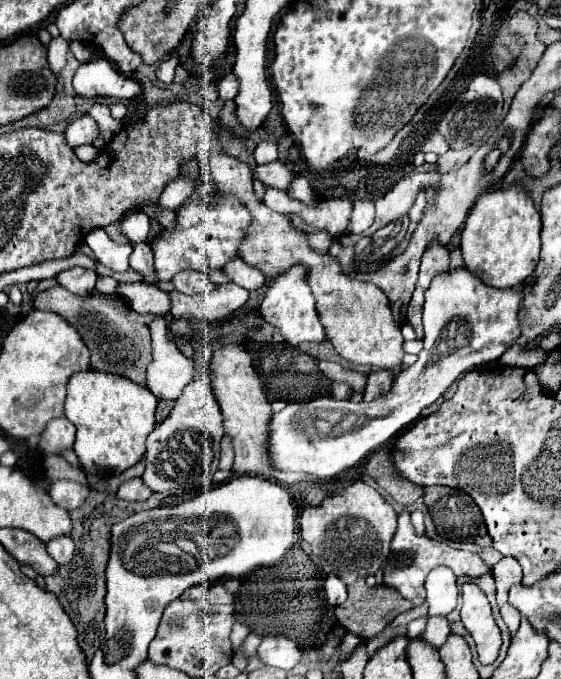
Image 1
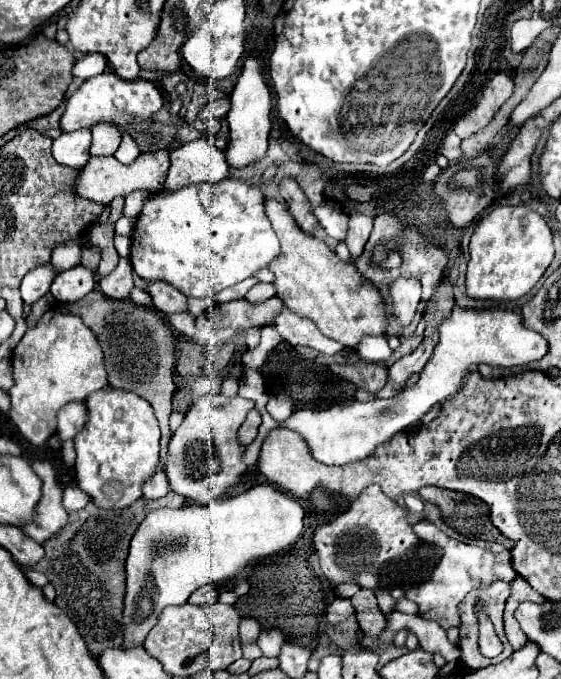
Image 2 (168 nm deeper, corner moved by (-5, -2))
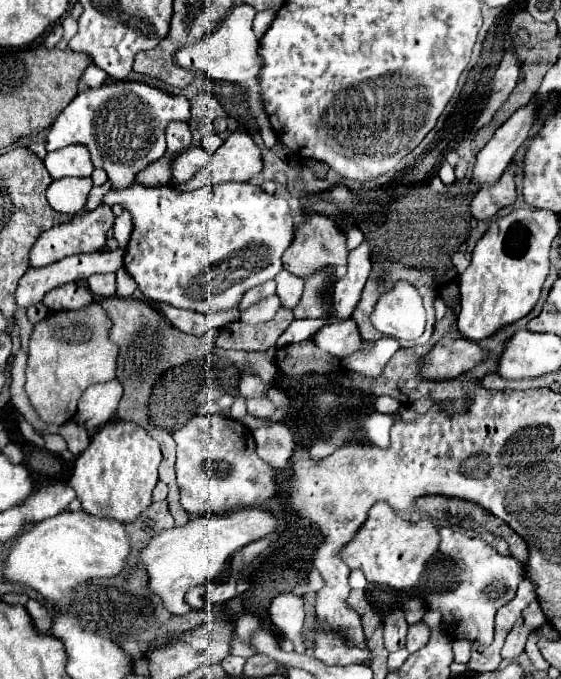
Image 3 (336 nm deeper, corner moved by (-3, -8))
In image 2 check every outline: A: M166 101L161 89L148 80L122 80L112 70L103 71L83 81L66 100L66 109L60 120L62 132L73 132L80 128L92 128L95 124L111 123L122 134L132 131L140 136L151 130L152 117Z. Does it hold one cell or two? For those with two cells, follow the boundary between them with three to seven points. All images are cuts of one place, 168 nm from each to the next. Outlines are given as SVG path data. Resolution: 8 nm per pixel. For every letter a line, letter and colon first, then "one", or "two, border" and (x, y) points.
A: one

